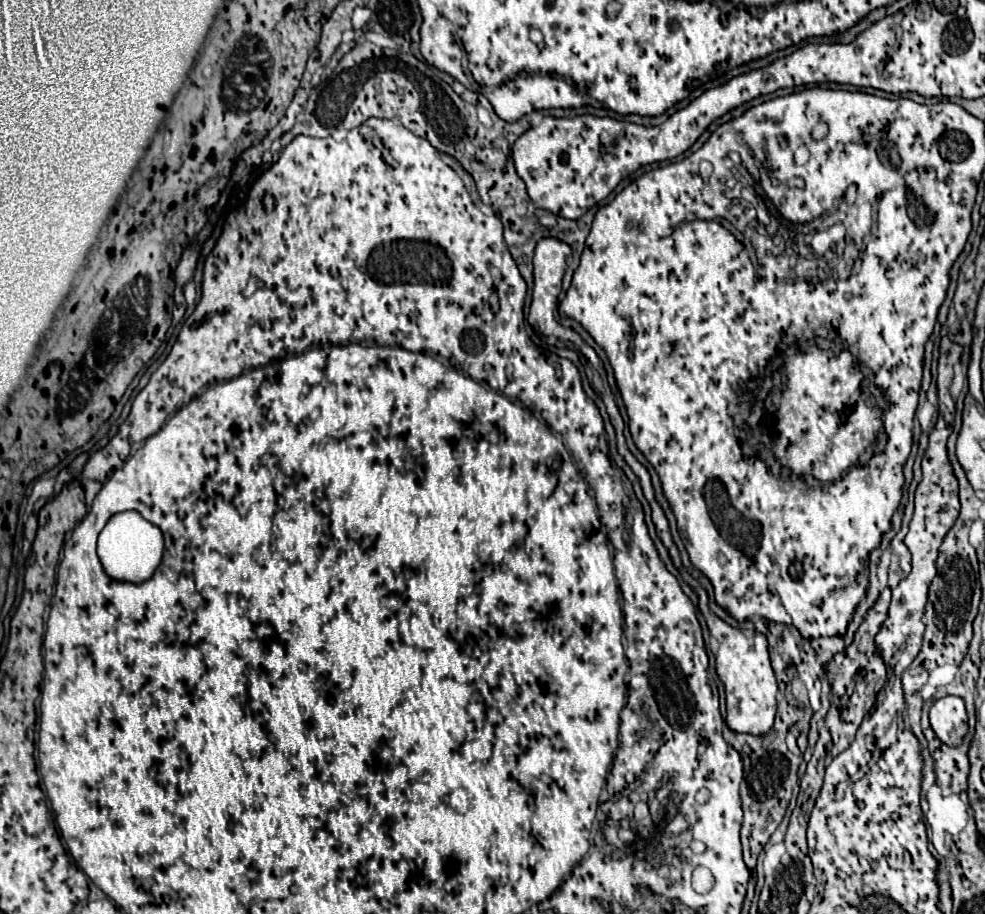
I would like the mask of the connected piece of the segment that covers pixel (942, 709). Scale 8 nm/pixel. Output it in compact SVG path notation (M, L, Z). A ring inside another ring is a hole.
M957 696L937 700L929 710L929 720L937 738L947 746L959 746L967 734L965 702Z

